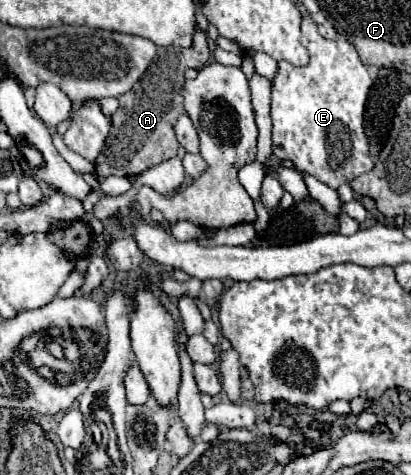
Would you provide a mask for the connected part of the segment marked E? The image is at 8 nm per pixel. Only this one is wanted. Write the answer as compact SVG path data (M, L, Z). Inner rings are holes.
M311 16L301 22L301 44L309 52L309 64L293 66L281 60L273 78L273 154L279 160L289 160L297 172L311 174L337 190L373 168L369 142L363 132L365 100L373 80L353 44L345 38L335 42L323 38Z

